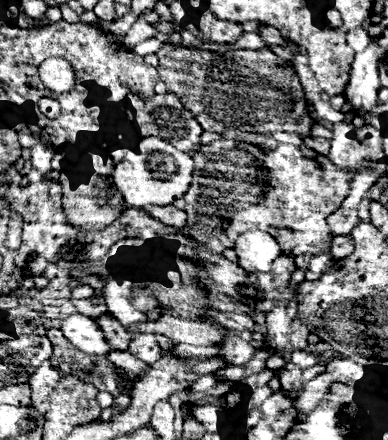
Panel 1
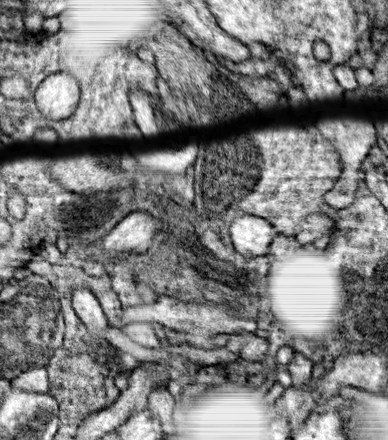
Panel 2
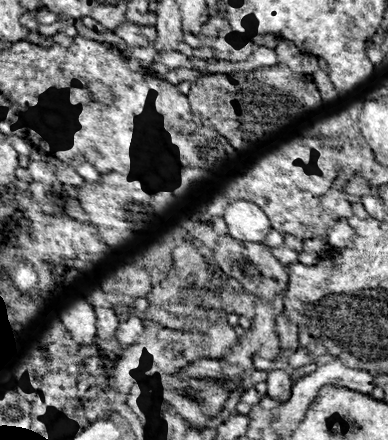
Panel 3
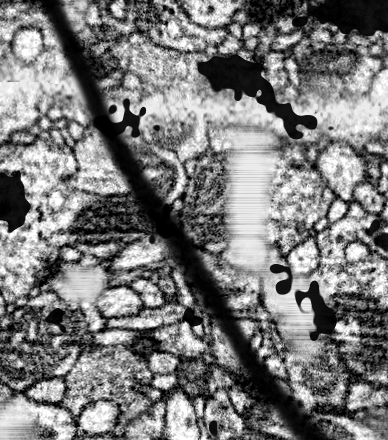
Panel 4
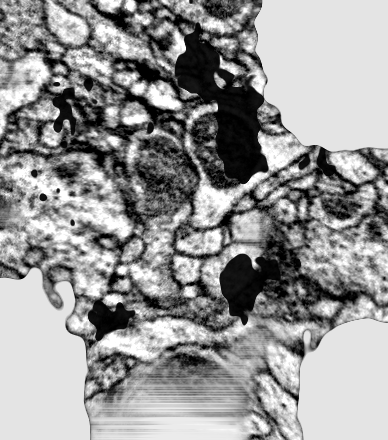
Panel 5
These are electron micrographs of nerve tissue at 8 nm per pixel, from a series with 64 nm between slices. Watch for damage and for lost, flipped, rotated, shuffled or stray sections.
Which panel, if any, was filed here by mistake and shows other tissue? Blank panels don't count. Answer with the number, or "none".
5

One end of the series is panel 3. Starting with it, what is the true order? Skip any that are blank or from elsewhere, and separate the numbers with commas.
3, 1, 2, 4

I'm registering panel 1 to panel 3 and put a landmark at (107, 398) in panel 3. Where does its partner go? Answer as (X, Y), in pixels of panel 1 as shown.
(129, 417)

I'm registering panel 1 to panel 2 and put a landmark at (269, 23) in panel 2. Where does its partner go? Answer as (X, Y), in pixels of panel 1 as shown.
(267, 0)

